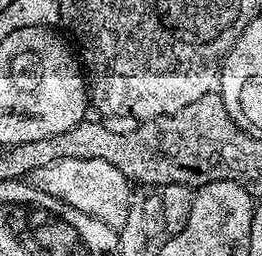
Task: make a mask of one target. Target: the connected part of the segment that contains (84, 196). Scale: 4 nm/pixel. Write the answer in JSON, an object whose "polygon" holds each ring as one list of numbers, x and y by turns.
{"polygon":[[65,157,65,161,53,161,53,165,33,169,33,173,27,175,26,182,41,189,41,193,49,193,49,197,57,197,57,201,65,201,65,205,73,205,73,209,81,209,81,213,89,217,97,217,97,221,117,232,125,225,125,221,129,221,133,206,133,184,125,177,125,173,121,173,121,169,109,165,109,161]]}

